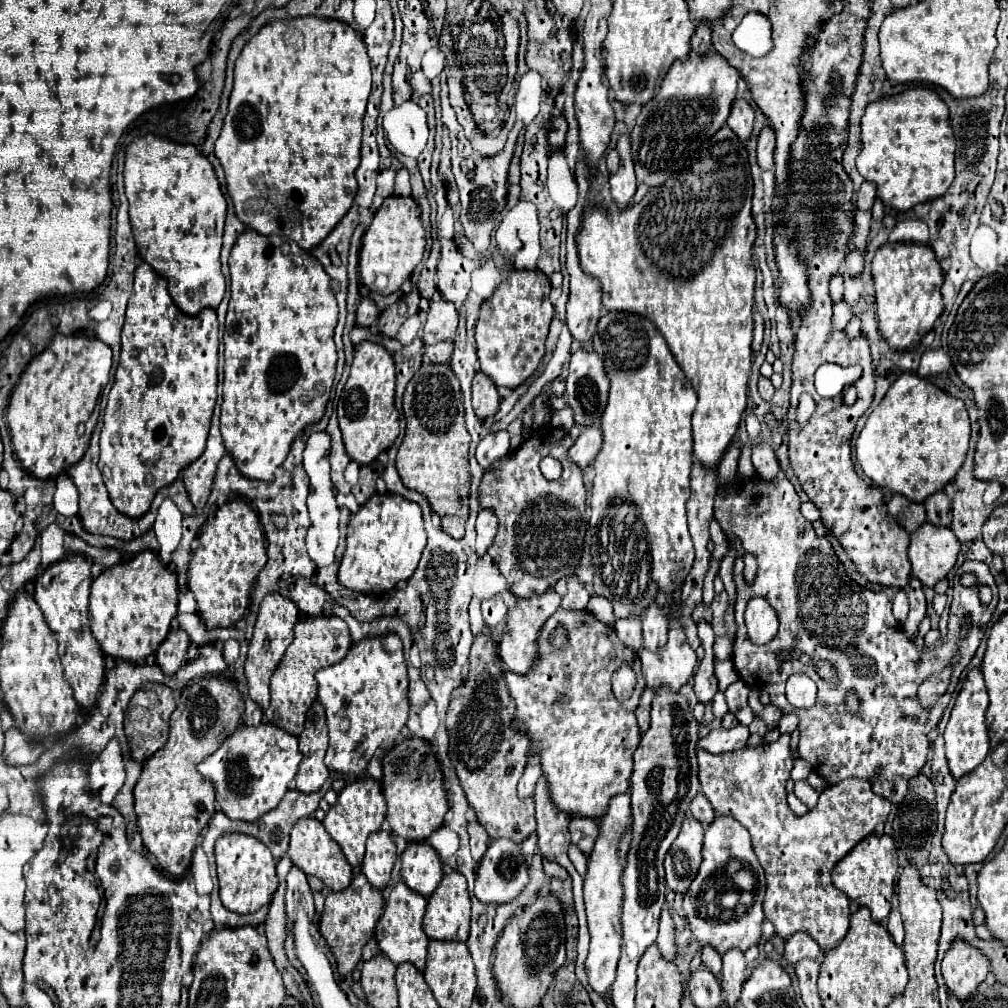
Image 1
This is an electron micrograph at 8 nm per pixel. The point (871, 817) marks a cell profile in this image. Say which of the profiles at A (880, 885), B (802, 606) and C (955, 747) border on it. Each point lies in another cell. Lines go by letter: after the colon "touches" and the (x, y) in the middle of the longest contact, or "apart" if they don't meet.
A: touches (838, 861)
B: touches (870, 787)
C: apart

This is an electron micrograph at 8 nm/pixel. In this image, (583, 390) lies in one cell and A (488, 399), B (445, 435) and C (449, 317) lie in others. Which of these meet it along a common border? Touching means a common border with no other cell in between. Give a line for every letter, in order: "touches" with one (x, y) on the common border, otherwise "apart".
A: apart
B: apart
C: apart

